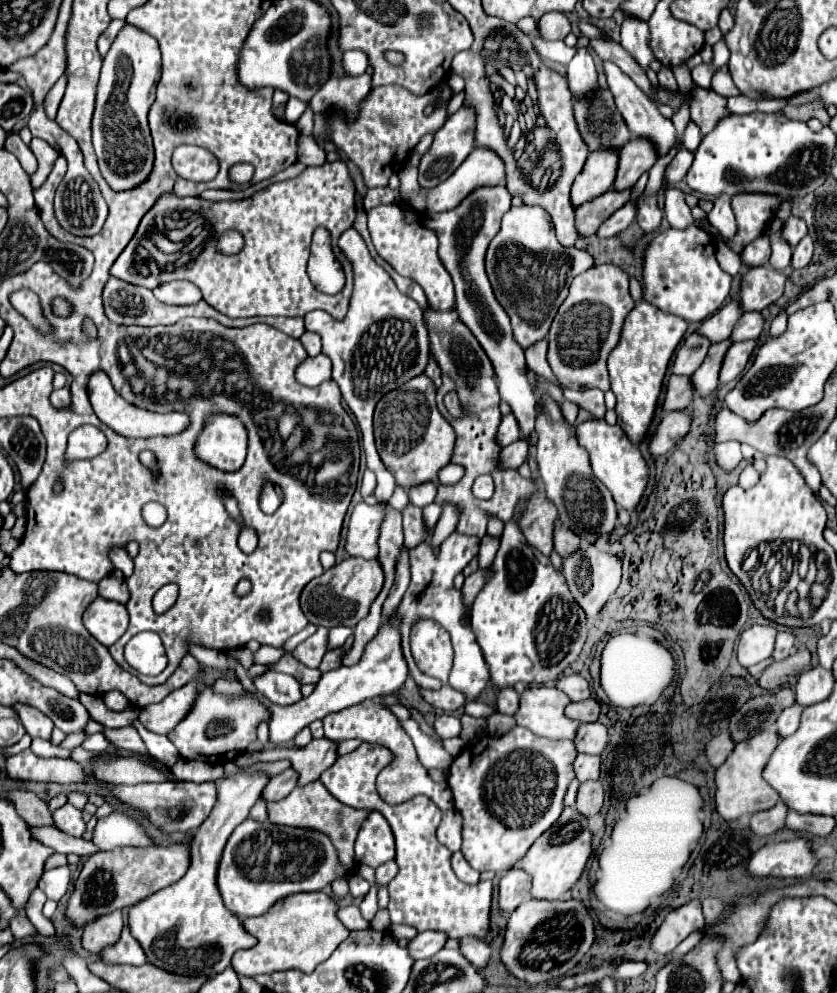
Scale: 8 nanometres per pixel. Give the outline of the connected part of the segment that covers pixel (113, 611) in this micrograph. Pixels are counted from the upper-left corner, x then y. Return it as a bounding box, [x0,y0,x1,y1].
[83,598,129,646]

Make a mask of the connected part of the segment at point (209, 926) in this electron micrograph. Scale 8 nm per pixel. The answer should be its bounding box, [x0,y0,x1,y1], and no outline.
[129,774,267,976]

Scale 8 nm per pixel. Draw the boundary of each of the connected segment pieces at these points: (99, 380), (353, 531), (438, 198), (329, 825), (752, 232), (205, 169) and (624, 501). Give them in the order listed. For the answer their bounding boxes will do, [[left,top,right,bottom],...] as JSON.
[[89,370,189,438],[345,504,385,558],[399,146,505,214],[267,780,369,868],[725,192,781,254],[172,145,219,182],[577,420,649,512]]

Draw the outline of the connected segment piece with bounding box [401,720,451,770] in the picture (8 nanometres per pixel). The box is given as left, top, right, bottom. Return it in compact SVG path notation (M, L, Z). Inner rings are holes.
M405 720L401 722L405 732L409 734L409 738L413 740L415 748L417 748L417 758L419 762L427 768L427 770L433 770L433 768L443 768L443 766L449 766L451 764L451 754L443 748L443 744L435 744L435 740L429 740L429 736L425 736L417 722L415 720Z

